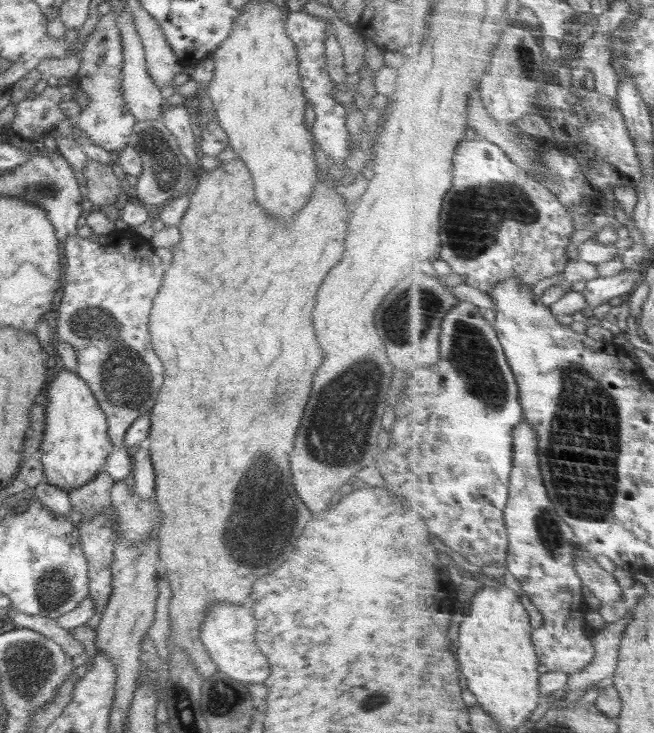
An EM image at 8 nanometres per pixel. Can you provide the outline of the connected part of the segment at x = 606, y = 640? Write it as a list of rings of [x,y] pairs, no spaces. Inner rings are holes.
[[[635,609],[631,610],[622,621],[610,623],[596,636],[591,636],[590,639],[598,654],[582,672],[570,673],[568,692],[586,690],[590,685],[597,684],[605,678],[613,678],[620,658],[620,640],[634,613]]]

